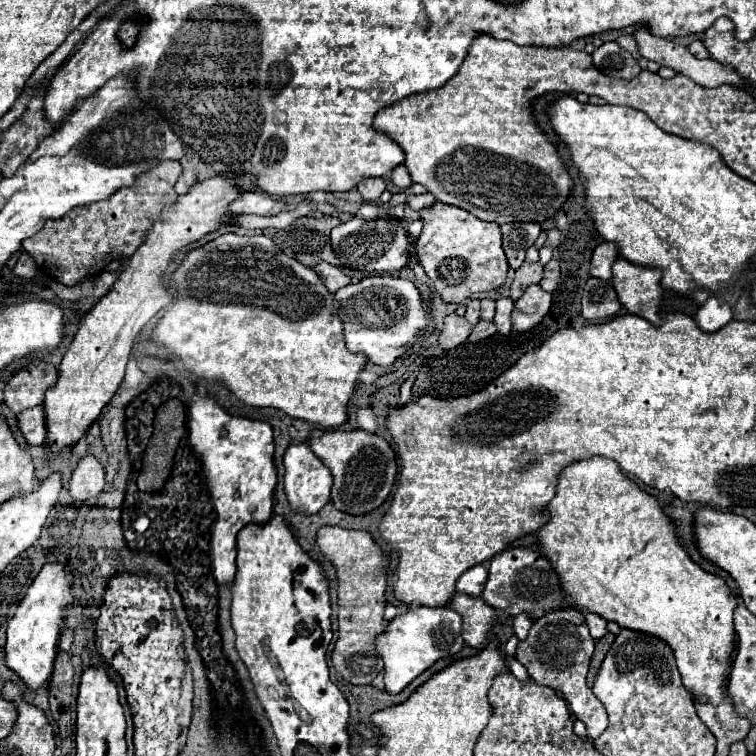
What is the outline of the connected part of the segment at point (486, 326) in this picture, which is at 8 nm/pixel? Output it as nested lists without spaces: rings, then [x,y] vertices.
[[[477,323],[475,327],[473,327],[473,331],[471,331],[471,335],[469,335],[469,339],[467,339],[467,343],[477,343],[477,341],[483,341],[483,339],[487,339],[487,337],[491,337],[495,333],[495,325],[493,323]]]

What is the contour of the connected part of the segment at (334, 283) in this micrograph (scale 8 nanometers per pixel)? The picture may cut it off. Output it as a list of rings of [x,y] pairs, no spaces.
[[[317,263],[315,265],[315,271],[317,271],[317,275],[321,277],[321,281],[323,281],[323,285],[331,291],[331,293],[335,293],[335,291],[339,291],[343,285],[349,285],[351,283],[351,277],[349,275],[345,275],[341,269],[337,269],[335,265],[331,265],[331,263]]]

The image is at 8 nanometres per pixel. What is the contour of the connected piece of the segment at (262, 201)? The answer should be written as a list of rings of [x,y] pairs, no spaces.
[[[241,193],[233,203],[229,205],[232,213],[253,213],[253,215],[261,215],[261,217],[271,217],[277,215],[283,209],[283,201],[269,197],[267,193]]]

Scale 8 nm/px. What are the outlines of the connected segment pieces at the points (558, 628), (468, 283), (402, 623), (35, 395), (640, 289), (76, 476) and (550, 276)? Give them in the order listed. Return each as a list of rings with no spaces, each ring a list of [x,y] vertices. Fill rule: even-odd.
[[[559,609],[539,617],[533,623],[527,639],[519,641],[515,659],[525,665],[535,683],[555,689],[569,703],[569,709],[575,713],[575,717],[585,723],[587,735],[597,739],[607,729],[607,711],[585,683],[593,649],[595,639],[589,635],[583,613],[577,609]]]
[[[439,201],[421,209],[419,219],[423,231],[417,239],[417,255],[425,273],[433,281],[437,295],[445,303],[463,303],[463,299],[499,289],[505,283],[509,263],[501,247],[501,231],[497,223],[485,223],[465,209]]]
[[[409,607],[407,613],[395,617],[387,623],[385,631],[377,635],[375,647],[385,663],[383,669],[383,681],[385,691],[395,695],[405,685],[409,685],[419,673],[423,673],[427,667],[431,667],[437,659],[455,655],[463,647],[461,637],[461,617],[449,607]]]
[[[41,361],[37,367],[17,371],[5,387],[5,403],[13,413],[43,405],[45,391],[57,383],[57,367]]]
[[[617,257],[613,263],[613,289],[621,305],[653,325],[661,325],[659,305],[661,305],[661,271],[659,269],[643,269],[631,265],[627,259]]]
[[[85,455],[73,475],[71,475],[71,483],[69,483],[69,493],[75,501],[87,501],[91,497],[97,497],[105,487],[105,469],[99,463],[99,459],[95,455]]]
[[[551,259],[547,265],[545,265],[545,271],[543,271],[543,279],[541,279],[541,287],[543,291],[553,291],[559,283],[559,261],[557,259]]]

